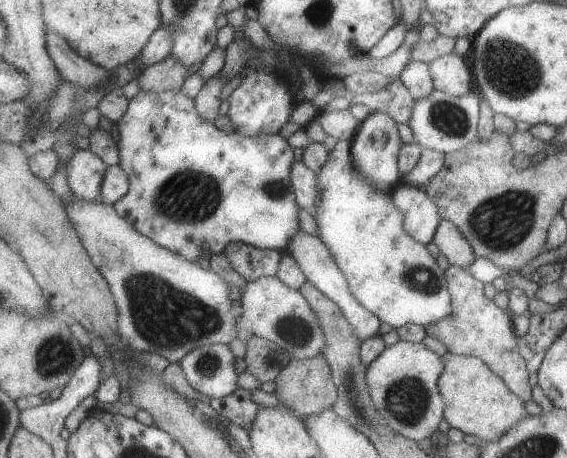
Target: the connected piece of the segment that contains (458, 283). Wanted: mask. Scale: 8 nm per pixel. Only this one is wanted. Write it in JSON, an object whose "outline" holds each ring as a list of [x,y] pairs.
{"outline":[[[449,265],[443,273],[450,294],[450,312],[432,324],[426,324],[425,334],[442,342],[447,352],[479,358],[512,394],[523,402],[531,400],[529,374],[524,358],[518,354],[518,335],[512,326],[511,314],[484,295],[484,284],[467,269]]]}

